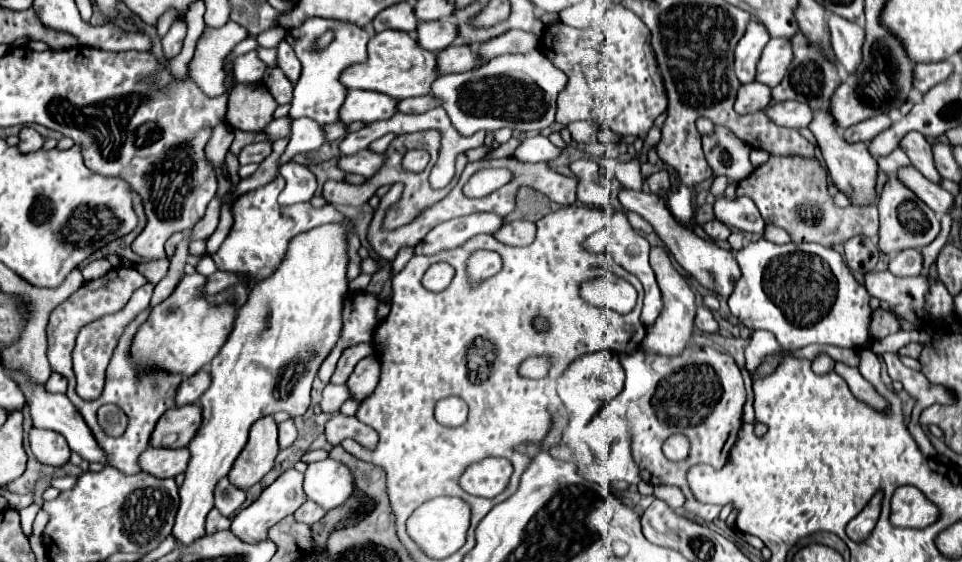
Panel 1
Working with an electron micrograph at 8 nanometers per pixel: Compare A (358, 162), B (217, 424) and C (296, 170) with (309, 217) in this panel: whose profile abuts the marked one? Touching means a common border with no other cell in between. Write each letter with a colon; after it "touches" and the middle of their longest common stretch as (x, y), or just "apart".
A: apart
B: touches (286, 253)
C: touches (282, 190)

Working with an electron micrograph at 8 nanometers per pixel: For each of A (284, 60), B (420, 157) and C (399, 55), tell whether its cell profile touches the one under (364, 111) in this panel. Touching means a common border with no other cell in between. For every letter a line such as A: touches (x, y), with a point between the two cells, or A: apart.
A: apart
B: apart
C: touches (376, 92)

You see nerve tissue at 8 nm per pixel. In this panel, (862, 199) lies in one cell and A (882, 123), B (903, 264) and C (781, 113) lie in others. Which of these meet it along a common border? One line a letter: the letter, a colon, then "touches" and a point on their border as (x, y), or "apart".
A: touches (850, 141)
B: apart
C: touches (811, 120)

